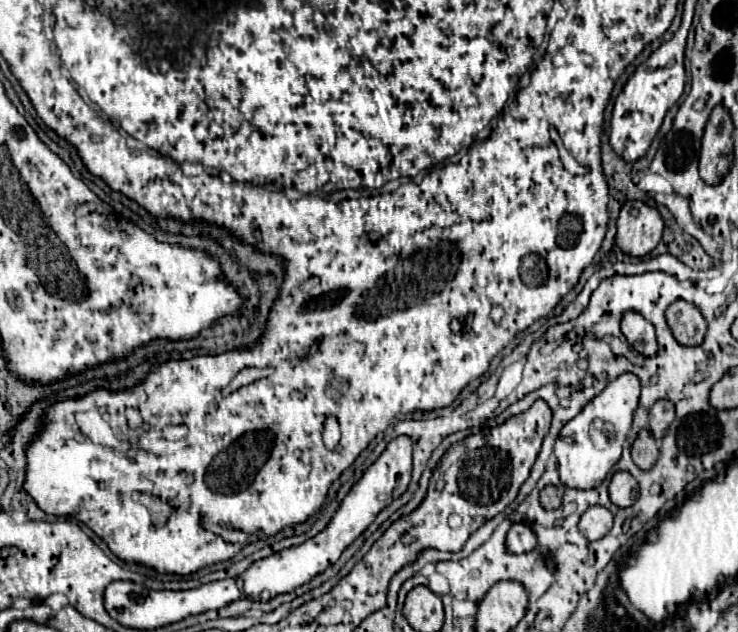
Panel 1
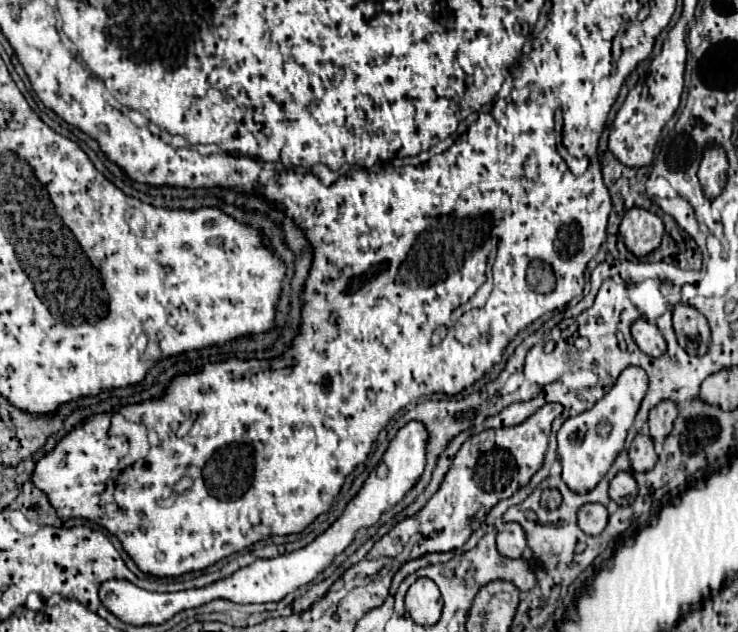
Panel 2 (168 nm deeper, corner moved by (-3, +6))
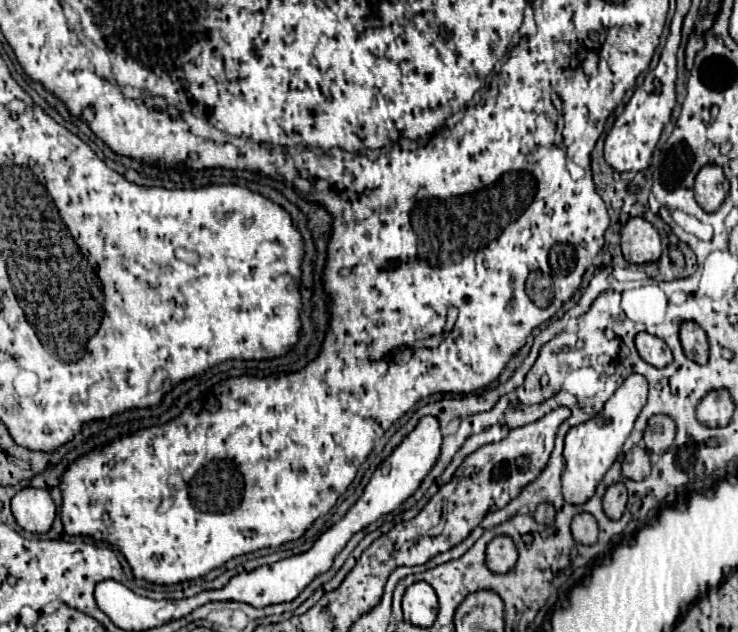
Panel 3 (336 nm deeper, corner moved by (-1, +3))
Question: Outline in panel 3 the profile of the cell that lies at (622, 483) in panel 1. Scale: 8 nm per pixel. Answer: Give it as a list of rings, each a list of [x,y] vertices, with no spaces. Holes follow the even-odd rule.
[[[612,484],[604,498],[602,498],[602,508],[604,508],[604,514],[610,518],[610,520],[618,520],[624,510],[626,510],[626,486],[624,484]]]

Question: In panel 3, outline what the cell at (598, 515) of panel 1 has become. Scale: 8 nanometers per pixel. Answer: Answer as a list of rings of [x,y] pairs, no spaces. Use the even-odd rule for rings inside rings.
[[[588,512],[576,514],[572,520],[572,536],[578,544],[586,544],[592,546],[598,540],[598,524],[594,520],[594,516],[590,516]]]

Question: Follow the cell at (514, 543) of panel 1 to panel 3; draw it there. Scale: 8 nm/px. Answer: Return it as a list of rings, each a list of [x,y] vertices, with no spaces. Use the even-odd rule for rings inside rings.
[[[496,536],[488,544],[488,554],[486,554],[486,566],[494,574],[506,574],[516,566],[518,552],[514,548],[514,542],[510,536]]]

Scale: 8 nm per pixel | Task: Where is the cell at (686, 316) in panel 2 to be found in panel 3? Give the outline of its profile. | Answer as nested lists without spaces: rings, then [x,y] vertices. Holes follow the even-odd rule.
[[[686,322],[680,328],[680,342],[684,348],[684,354],[694,360],[696,364],[708,362],[708,338],[706,332],[696,322]]]

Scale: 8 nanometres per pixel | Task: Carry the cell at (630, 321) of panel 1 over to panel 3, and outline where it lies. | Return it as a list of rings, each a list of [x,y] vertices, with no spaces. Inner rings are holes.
[[[640,332],[636,336],[636,348],[642,360],[656,368],[664,368],[672,362],[672,350],[666,346],[666,342],[648,332]]]

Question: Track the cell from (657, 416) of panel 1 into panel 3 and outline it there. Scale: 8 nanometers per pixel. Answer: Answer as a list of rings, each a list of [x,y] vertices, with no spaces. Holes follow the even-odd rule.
[[[652,416],[644,430],[644,446],[650,454],[662,456],[670,450],[676,434],[676,424],[670,416]]]

